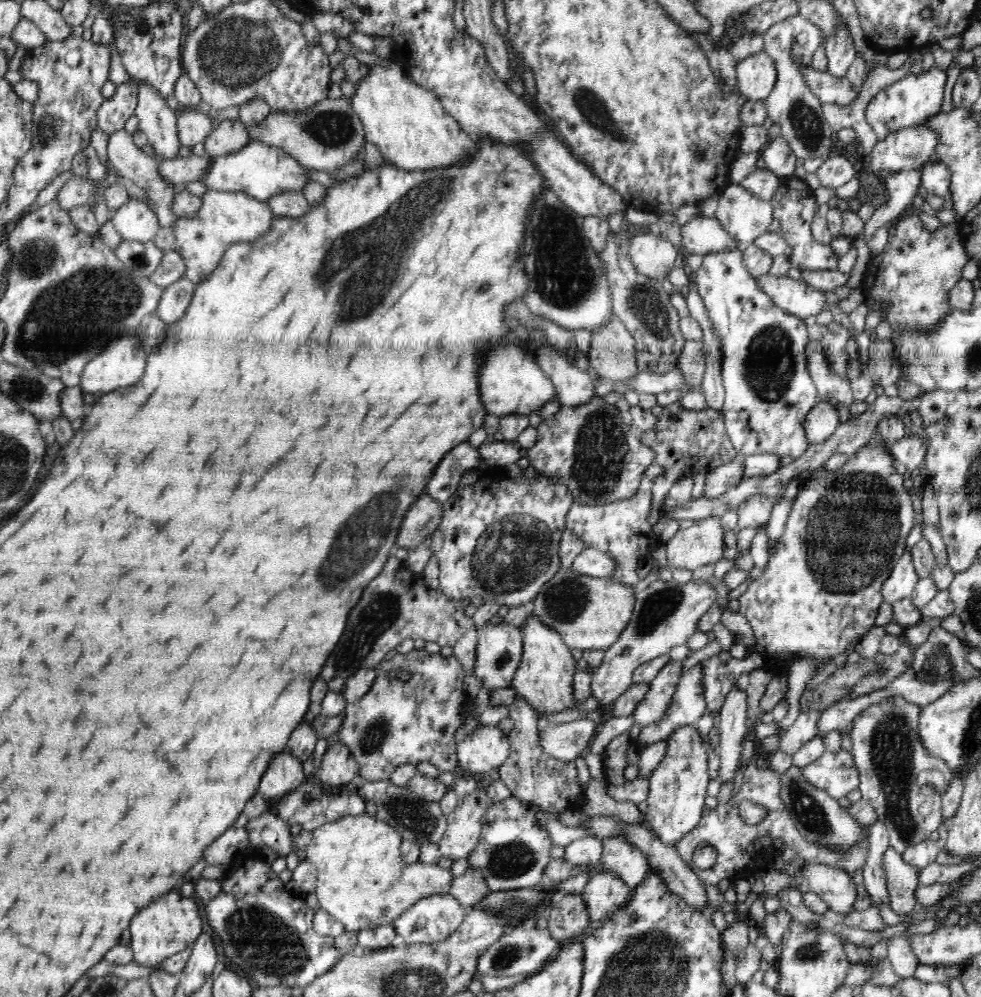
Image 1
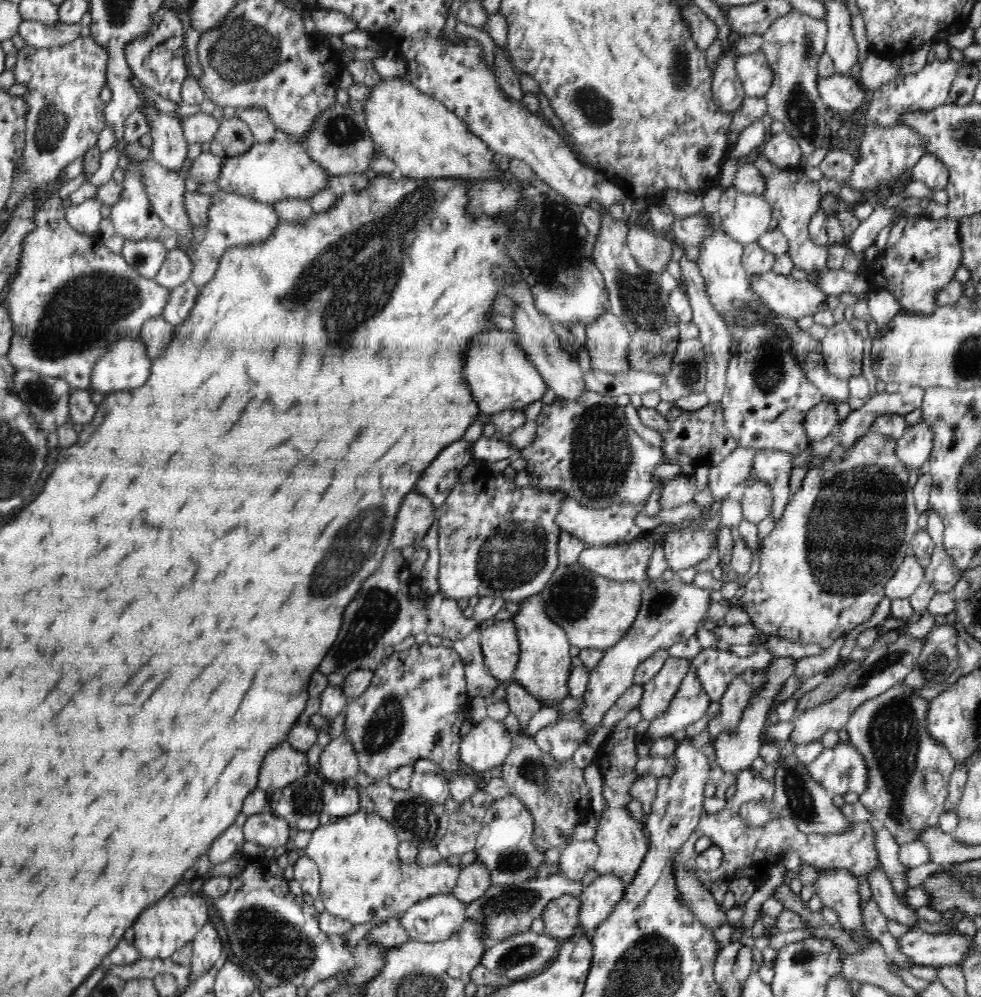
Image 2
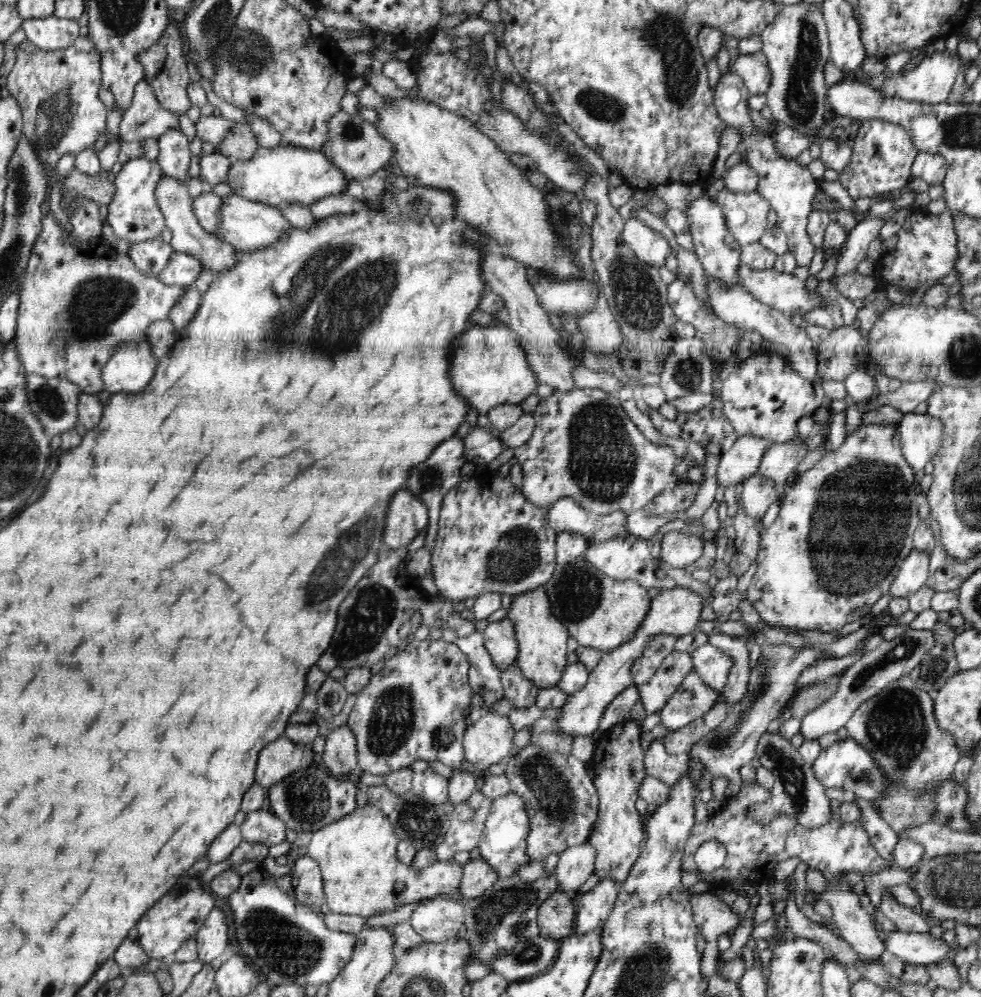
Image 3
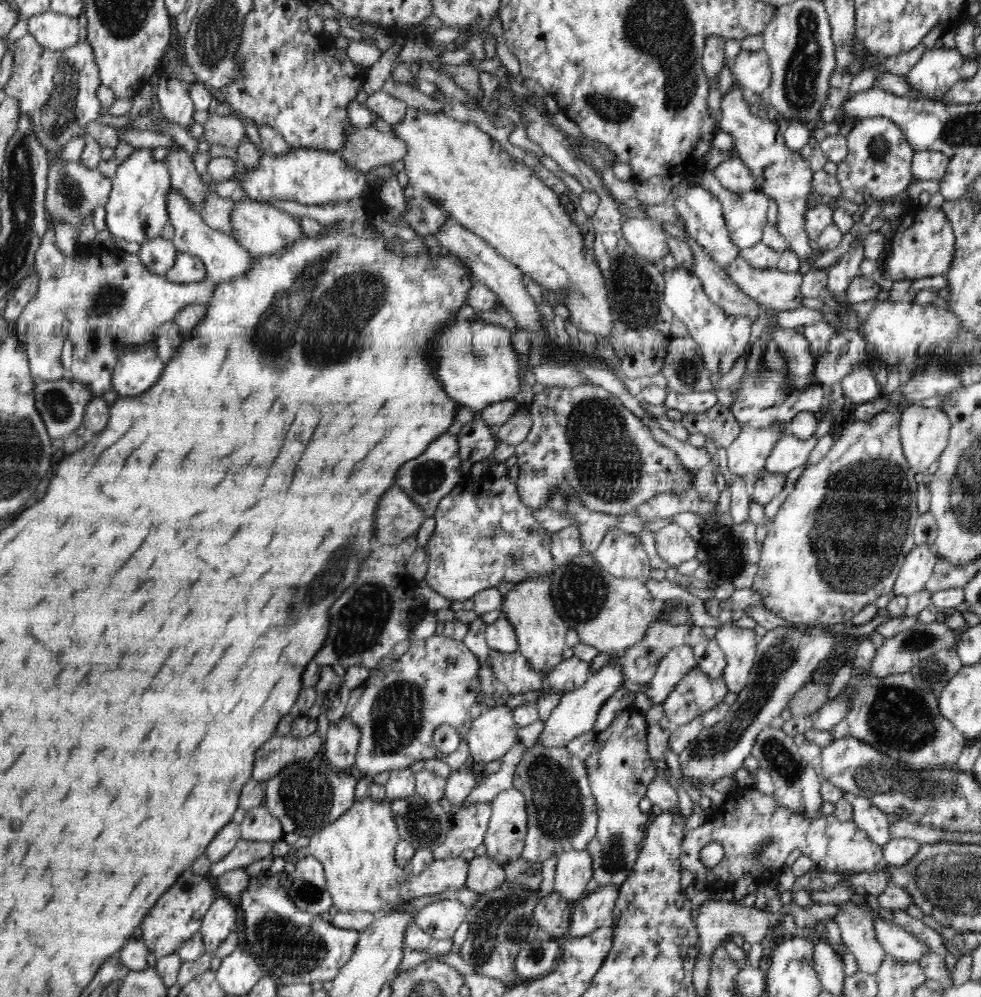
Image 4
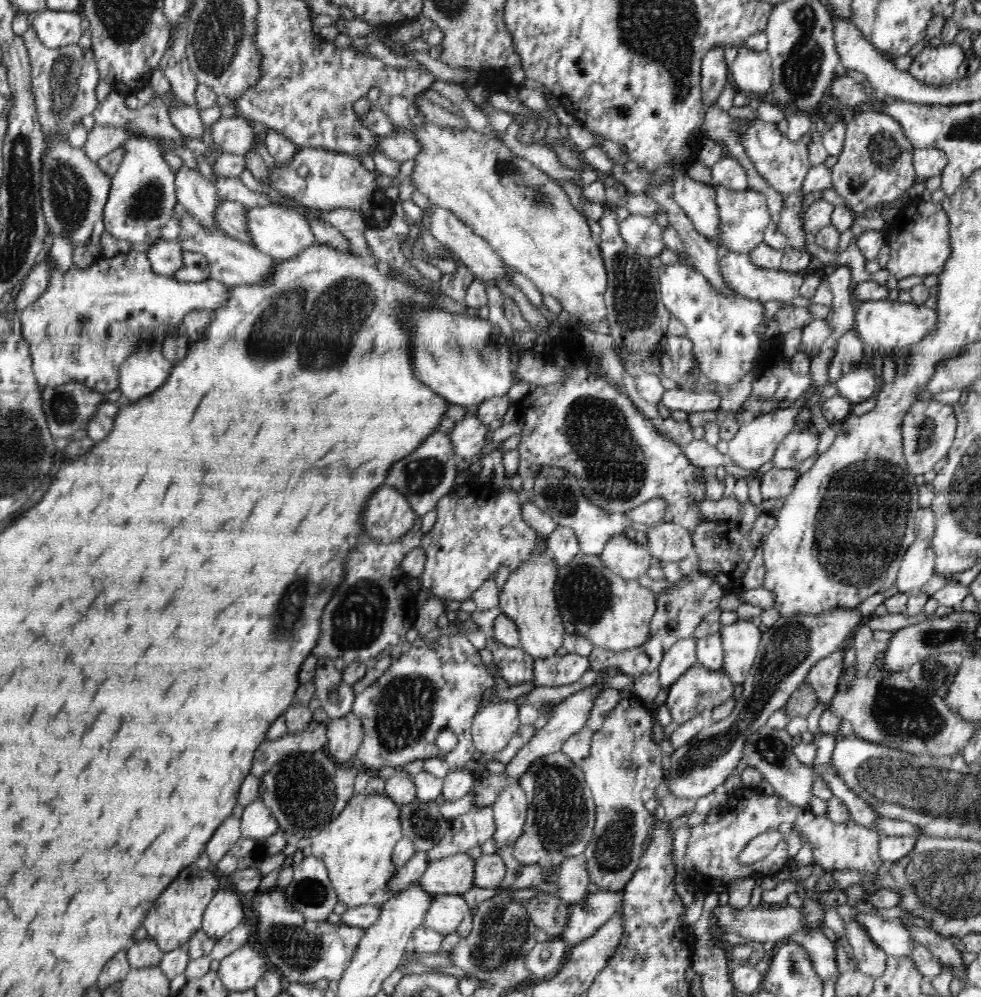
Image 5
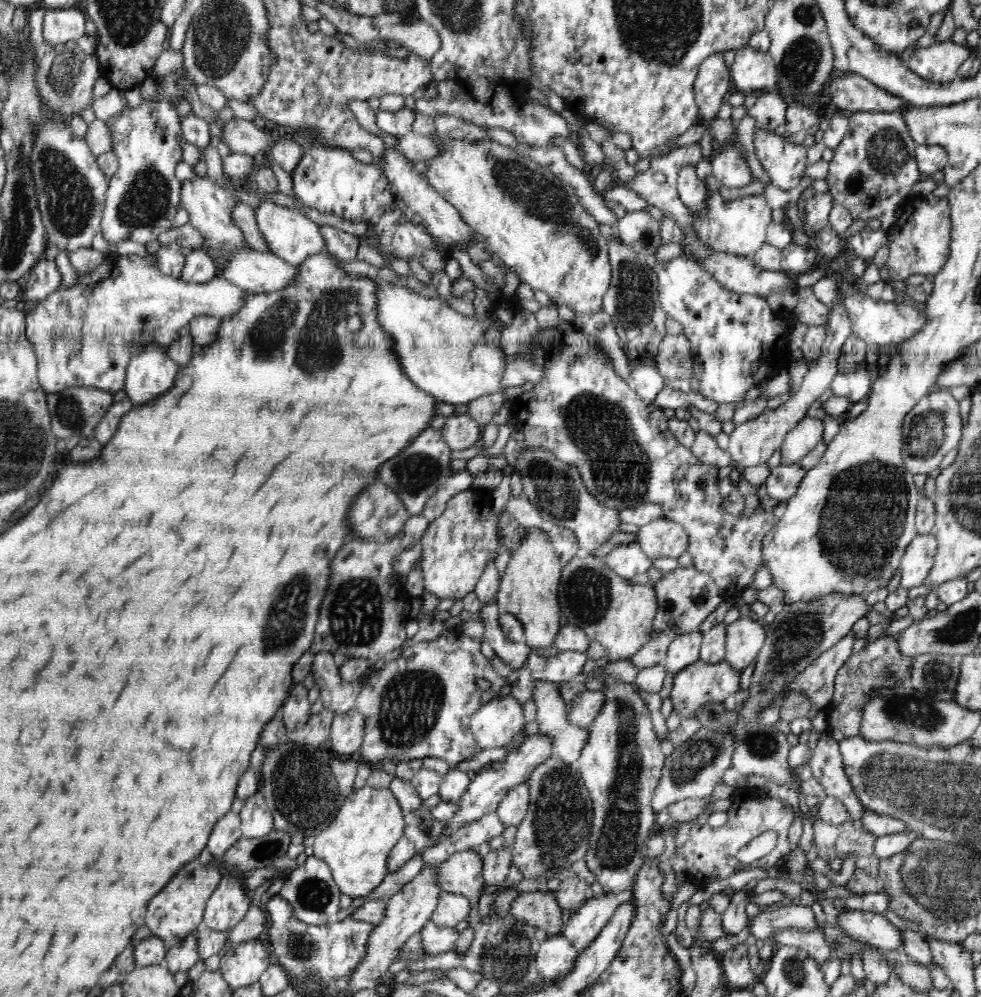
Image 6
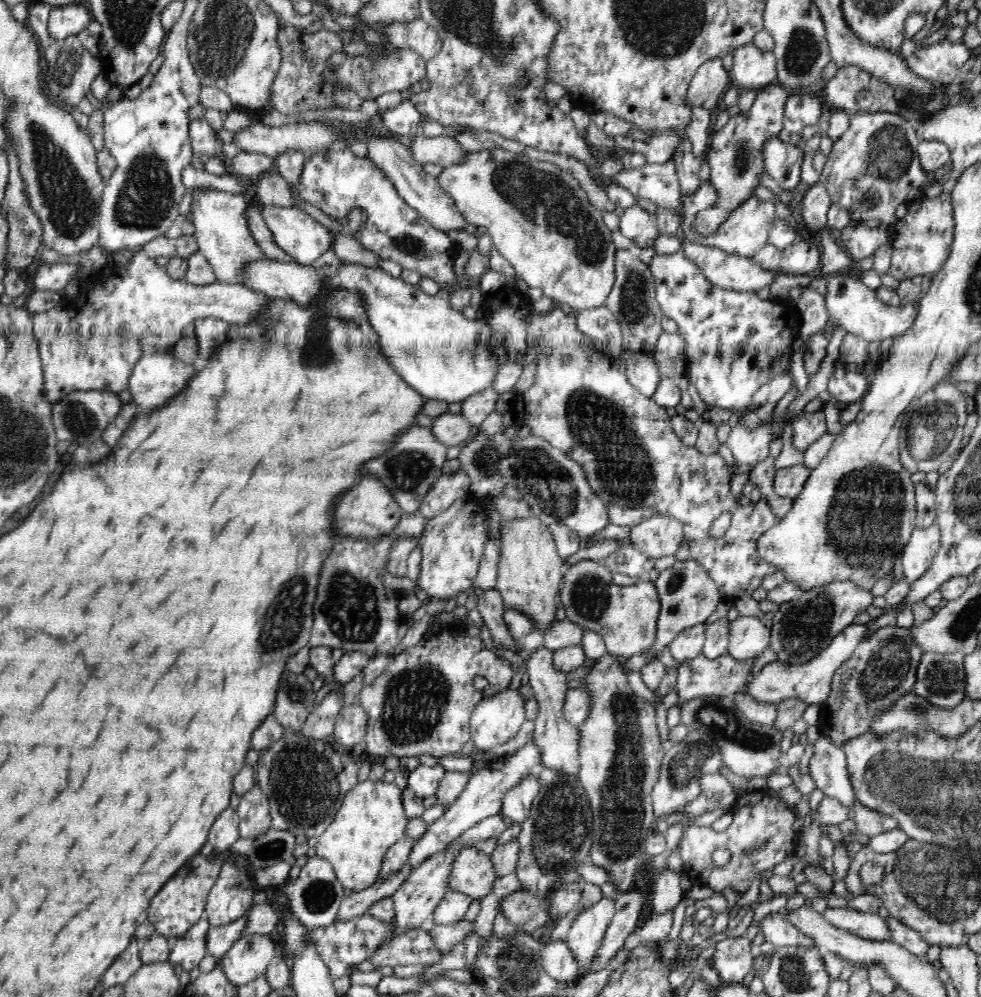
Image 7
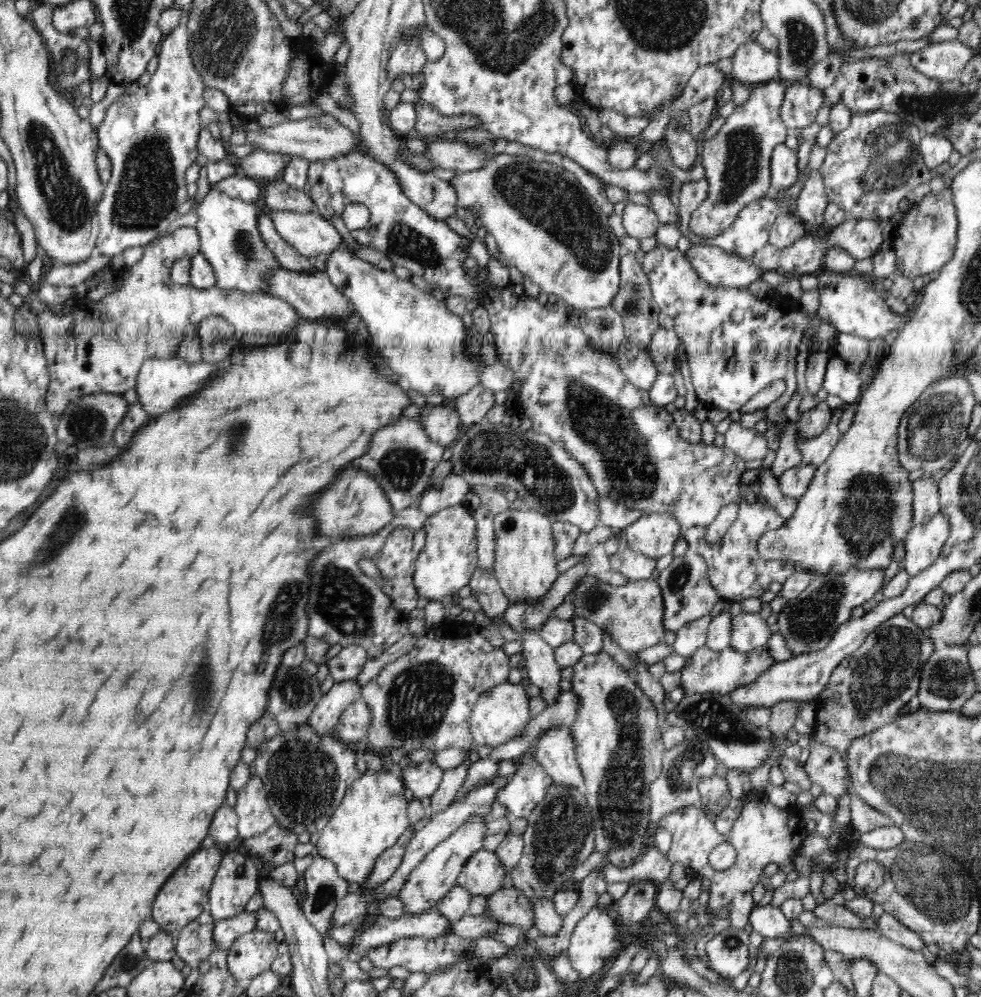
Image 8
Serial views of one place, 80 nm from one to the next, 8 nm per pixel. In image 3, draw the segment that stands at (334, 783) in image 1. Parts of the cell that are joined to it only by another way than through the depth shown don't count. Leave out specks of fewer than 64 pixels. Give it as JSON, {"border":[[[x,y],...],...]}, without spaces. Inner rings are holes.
{"border":[[[346,724],[330,729],[318,760],[330,775],[353,778],[358,773],[356,743],[354,733]]]}

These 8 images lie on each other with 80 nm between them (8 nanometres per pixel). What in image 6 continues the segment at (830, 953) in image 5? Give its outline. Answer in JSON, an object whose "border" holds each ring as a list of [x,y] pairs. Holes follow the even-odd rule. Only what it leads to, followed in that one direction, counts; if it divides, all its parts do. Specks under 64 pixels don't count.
{"border":[[[814,901],[812,911],[816,919],[816,930],[808,932],[800,932],[786,928],[780,930],[778,934],[772,936],[772,941],[775,946],[788,945],[793,947],[801,947],[817,962],[820,971],[824,968],[824,964],[830,958],[830,943],[824,939],[824,929],[826,924],[826,914],[822,906]]]}

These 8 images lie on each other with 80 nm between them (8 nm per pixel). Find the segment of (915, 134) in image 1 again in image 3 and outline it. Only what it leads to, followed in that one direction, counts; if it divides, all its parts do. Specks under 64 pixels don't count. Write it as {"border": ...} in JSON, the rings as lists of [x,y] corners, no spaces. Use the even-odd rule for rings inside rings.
{"border":[[[866,119],[859,128],[851,130],[847,139],[854,141],[851,164],[839,173],[839,182],[854,200],[878,194],[899,194],[912,180],[911,167],[919,151],[906,129],[882,119]]]}

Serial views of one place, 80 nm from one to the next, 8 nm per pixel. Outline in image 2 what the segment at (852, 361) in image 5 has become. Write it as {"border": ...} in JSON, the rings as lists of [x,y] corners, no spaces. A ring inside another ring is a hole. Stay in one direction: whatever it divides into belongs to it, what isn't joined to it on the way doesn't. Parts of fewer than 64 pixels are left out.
{"border":[[[849,321],[834,322],[820,342],[824,367],[840,379],[861,374],[864,339]]]}

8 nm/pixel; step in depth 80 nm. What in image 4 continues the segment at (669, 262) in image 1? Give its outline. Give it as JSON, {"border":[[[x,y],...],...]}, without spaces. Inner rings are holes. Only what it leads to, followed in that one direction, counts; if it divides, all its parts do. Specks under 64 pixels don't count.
{"border":[[[631,217],[622,223],[623,237],[634,248],[636,254],[644,256],[654,265],[670,253],[666,232],[655,219]]]}

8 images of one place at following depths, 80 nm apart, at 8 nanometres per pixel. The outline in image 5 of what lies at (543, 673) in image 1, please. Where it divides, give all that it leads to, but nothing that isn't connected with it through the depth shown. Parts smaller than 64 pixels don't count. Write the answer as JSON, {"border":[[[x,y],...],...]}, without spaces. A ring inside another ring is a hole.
{"border":[[[539,549],[530,561],[510,574],[499,594],[498,606],[501,612],[511,618],[518,628],[520,648],[535,660],[557,656],[565,638],[563,618],[555,597],[558,567],[547,549]]]}

